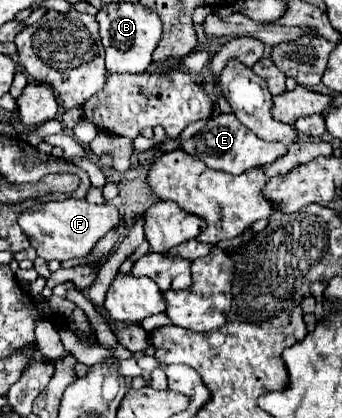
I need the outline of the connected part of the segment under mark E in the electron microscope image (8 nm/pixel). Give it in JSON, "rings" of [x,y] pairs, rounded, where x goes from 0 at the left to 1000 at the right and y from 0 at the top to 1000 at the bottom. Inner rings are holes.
{"rings":[[[637,273],[579,321],[567,321],[550,340],[538,340],[532,359],[596,383],[608,402],[649,407],[661,416],[708,416],[725,402],[778,397],[778,392],[813,383],[836,364],[836,349],[813,344],[813,340],[760,335],[684,273]]]}

